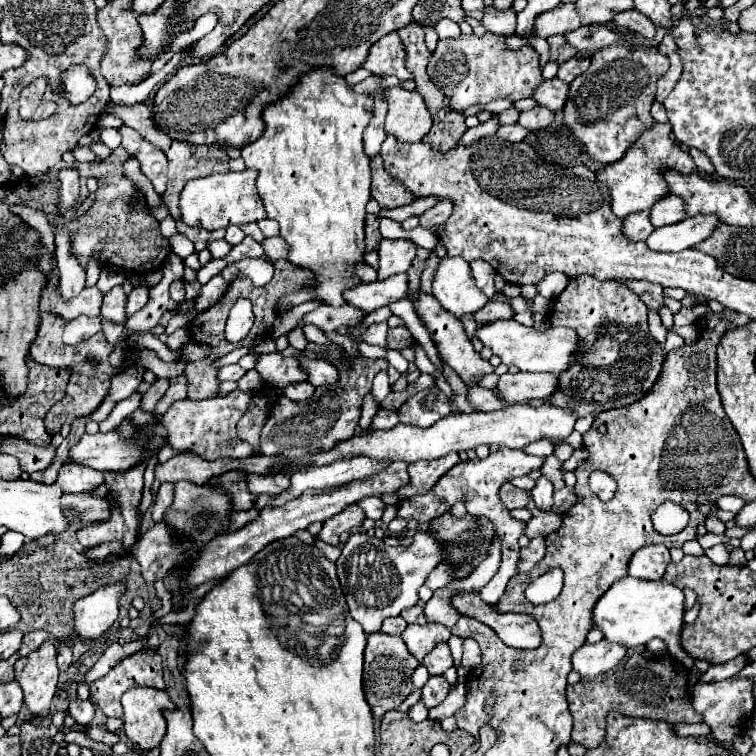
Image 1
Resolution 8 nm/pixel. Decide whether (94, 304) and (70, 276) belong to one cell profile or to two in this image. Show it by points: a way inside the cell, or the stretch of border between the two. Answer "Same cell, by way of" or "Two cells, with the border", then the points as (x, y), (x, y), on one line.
Two cells, with the border (56, 272), (59, 278), (57, 289), (64, 300), (71, 300), (73, 297), (77, 297), (85, 288)

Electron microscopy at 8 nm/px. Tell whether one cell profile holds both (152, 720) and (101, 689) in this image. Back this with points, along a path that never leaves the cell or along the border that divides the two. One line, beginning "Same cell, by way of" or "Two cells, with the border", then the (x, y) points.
Two cells, with the border (124, 718), (124, 711), (121, 699), (122, 696), (129, 689), (145, 686), (165, 690)

